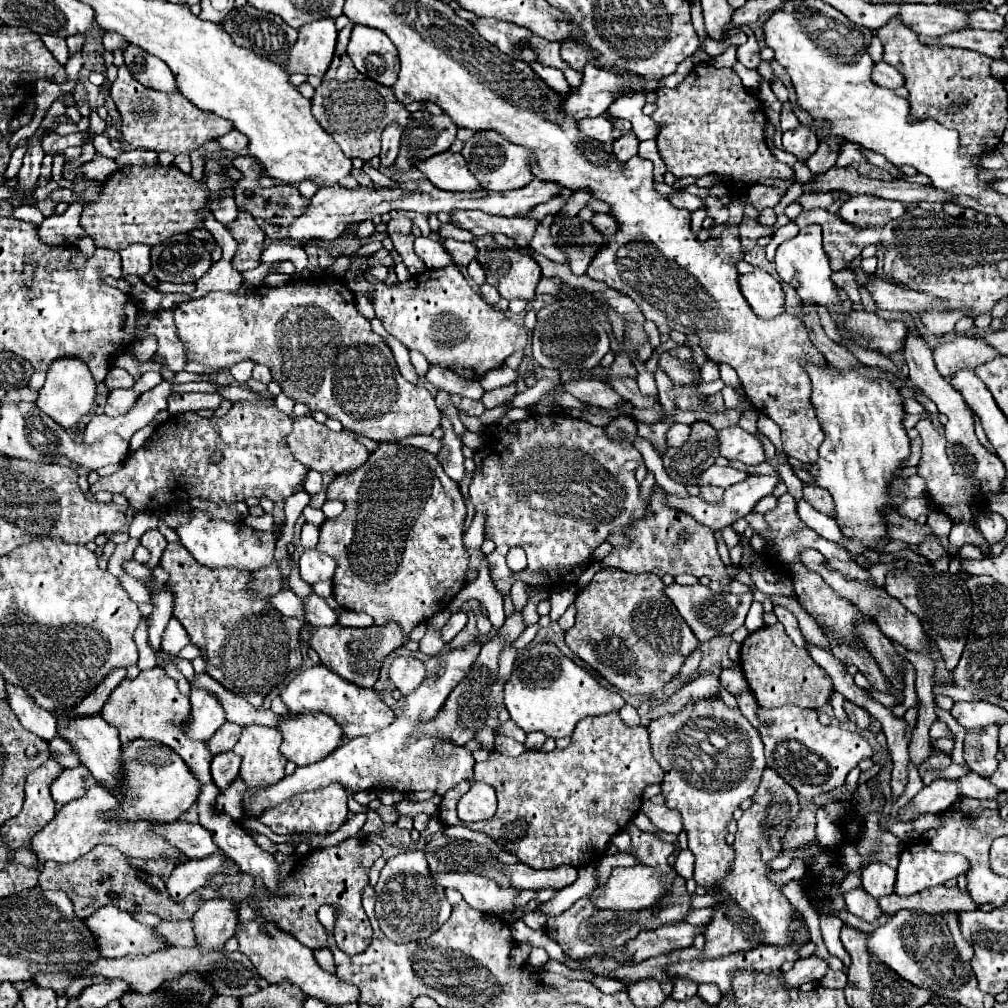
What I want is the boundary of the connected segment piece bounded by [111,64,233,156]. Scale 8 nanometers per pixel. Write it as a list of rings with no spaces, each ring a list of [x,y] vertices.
[[[119,66],[119,76],[111,86],[111,98],[121,112],[121,134],[123,138],[141,150],[167,150],[171,154],[189,154],[197,146],[201,146],[207,140],[215,140],[229,130],[233,130],[233,124],[213,112],[199,110],[195,104],[191,104],[181,92],[165,94],[151,88],[145,88],[139,84],[127,70],[127,66]]]

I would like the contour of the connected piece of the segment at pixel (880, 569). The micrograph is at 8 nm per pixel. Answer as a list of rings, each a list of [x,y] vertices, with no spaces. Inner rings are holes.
[[[875,564],[873,568],[869,568],[869,572],[873,574],[873,580],[875,580],[875,584],[879,584],[881,588],[883,588],[883,584],[885,584],[885,574],[887,574],[887,570],[891,570],[893,566],[889,566],[889,564]]]

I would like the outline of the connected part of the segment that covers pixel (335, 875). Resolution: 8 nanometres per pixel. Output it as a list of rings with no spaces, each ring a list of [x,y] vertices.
[[[359,836],[349,838],[333,848],[313,850],[307,856],[297,858],[289,878],[281,882],[281,886],[285,886],[287,896],[273,896],[265,892],[263,896],[259,896],[259,910],[265,918],[271,916],[281,930],[293,934],[301,944],[315,950],[315,948],[325,948],[325,940],[327,940],[325,928],[317,920],[317,908],[323,904],[335,906],[337,908],[337,930],[335,930],[337,946],[345,954],[351,954],[351,956],[361,954],[367,950],[373,938],[369,918],[365,916],[361,906],[361,892],[369,884],[367,870],[373,866],[373,862],[379,856],[381,856],[379,844]]]

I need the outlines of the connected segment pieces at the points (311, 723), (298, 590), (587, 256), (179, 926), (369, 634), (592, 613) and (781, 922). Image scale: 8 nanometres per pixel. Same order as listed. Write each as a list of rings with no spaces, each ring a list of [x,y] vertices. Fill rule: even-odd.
[[[327,714],[289,716],[277,726],[283,734],[281,754],[297,766],[307,766],[331,754],[343,738],[341,726]]]
[[[289,558],[289,564],[291,564],[291,574],[289,574],[289,588],[295,592],[295,594],[299,594],[301,598],[307,598],[309,594],[313,594],[313,588],[307,584],[307,582],[303,582],[301,580],[301,576],[299,576],[299,570],[297,570],[297,566],[295,566],[295,562]]]
[[[563,214],[553,216],[551,238],[557,242],[555,246],[567,256],[567,266],[577,276],[585,274],[597,250],[601,250],[601,246],[607,242],[607,238],[591,222],[585,222],[579,216],[563,218]]]
[[[161,920],[159,926],[155,926],[155,930],[169,942],[169,946],[197,946],[193,920],[183,920],[183,922]]]
[[[341,624],[337,626],[325,626],[325,628],[315,628],[311,636],[311,648],[319,654],[321,664],[339,674],[341,678],[361,686],[361,688],[371,688],[377,680],[381,660],[399,648],[407,638],[401,634],[397,624],[387,624],[387,626],[371,626],[371,628],[345,628]]]
[[[601,568],[591,584],[575,598],[575,624],[565,634],[565,644],[593,670],[597,670],[609,684],[619,690],[643,696],[663,688],[681,670],[685,658],[699,646],[699,640],[689,630],[687,622],[677,614],[677,608],[665,598],[665,584],[657,574],[629,574],[617,568]]]
[[[767,768],[761,776],[761,784],[753,796],[753,806],[743,812],[743,816],[737,820],[737,832],[735,832],[735,860],[725,878],[721,882],[715,882],[719,892],[715,896],[719,902],[713,906],[715,914],[711,924],[705,930],[705,950],[697,952],[695,948],[689,950],[677,950],[665,956],[655,956],[645,962],[633,964],[633,966],[619,966],[613,970],[613,980],[619,980],[623,984],[633,984],[645,978],[651,980],[667,980],[665,968],[669,962],[677,960],[693,960],[693,958],[721,958],[725,954],[735,952],[747,952],[757,946],[791,946],[801,944],[801,940],[809,940],[809,930],[801,922],[801,918],[795,916],[791,902],[783,896],[781,886],[771,880],[771,874],[775,874],[769,868],[769,862],[781,854],[781,836],[789,830],[791,822],[799,814],[799,802],[797,792],[771,768]],[[791,924],[795,924],[795,930],[791,930]]]

